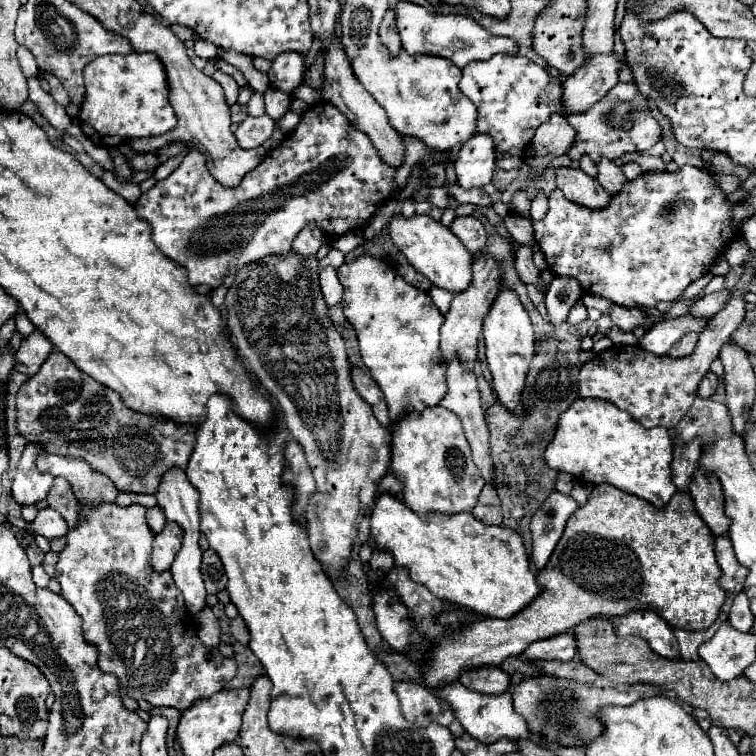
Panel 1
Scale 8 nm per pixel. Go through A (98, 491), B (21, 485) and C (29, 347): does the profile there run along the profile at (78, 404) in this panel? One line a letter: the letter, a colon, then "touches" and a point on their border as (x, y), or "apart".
A: touches (88, 465)
B: touches (39, 444)
C: touches (41, 365)

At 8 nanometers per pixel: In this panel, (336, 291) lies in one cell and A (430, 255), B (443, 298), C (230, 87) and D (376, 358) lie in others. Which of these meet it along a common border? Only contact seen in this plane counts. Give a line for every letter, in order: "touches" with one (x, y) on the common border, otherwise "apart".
A: apart
B: apart
C: apart
D: touches (342, 286)

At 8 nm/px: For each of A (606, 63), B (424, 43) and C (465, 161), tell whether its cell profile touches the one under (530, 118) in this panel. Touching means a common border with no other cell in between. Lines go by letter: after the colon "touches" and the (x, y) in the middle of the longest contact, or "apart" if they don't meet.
A: touches (562, 95)
B: touches (490, 57)
C: touches (493, 144)

